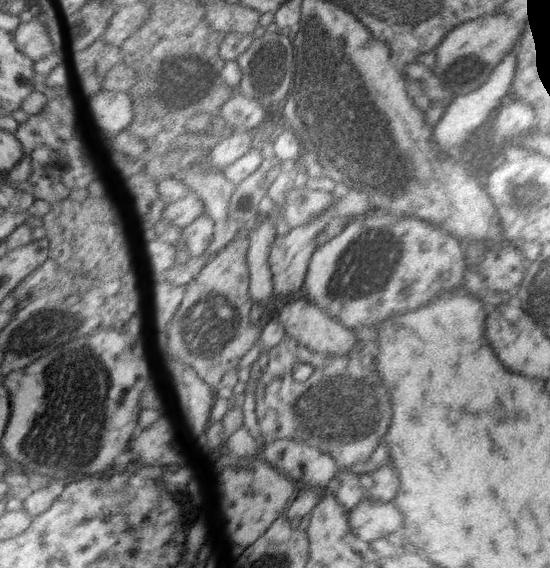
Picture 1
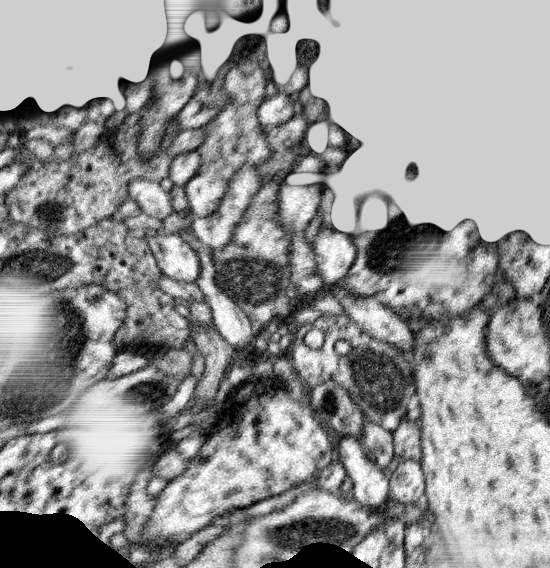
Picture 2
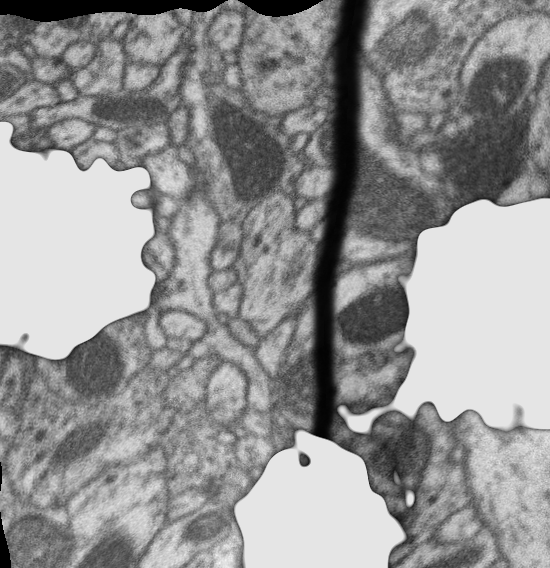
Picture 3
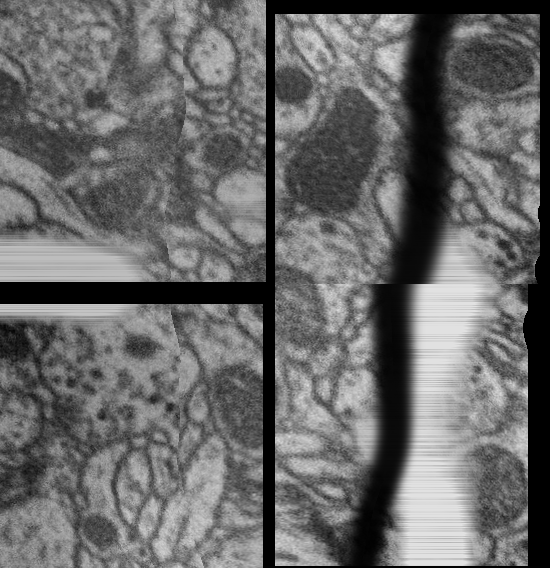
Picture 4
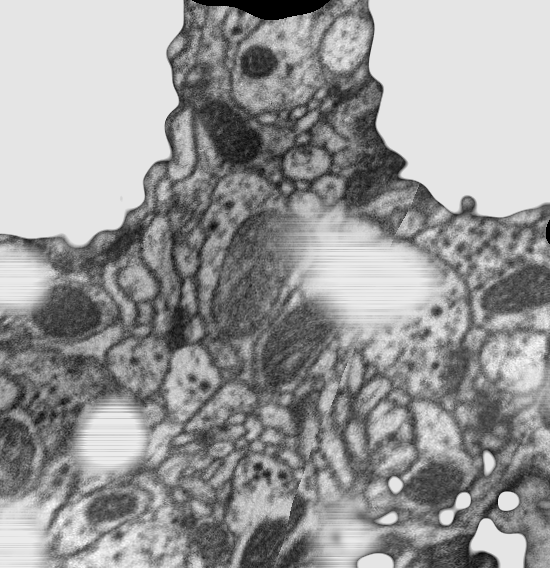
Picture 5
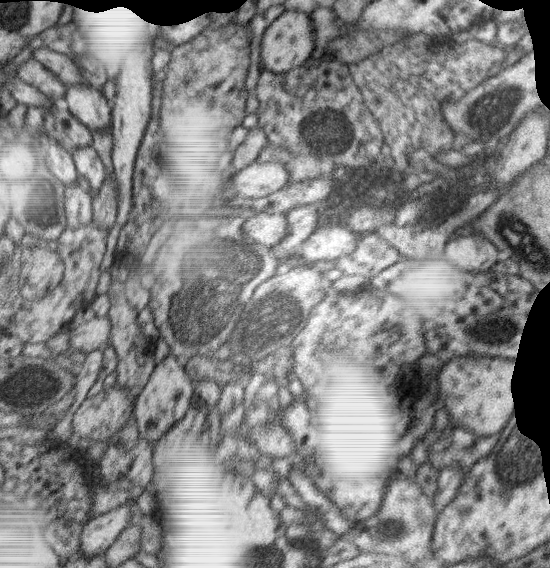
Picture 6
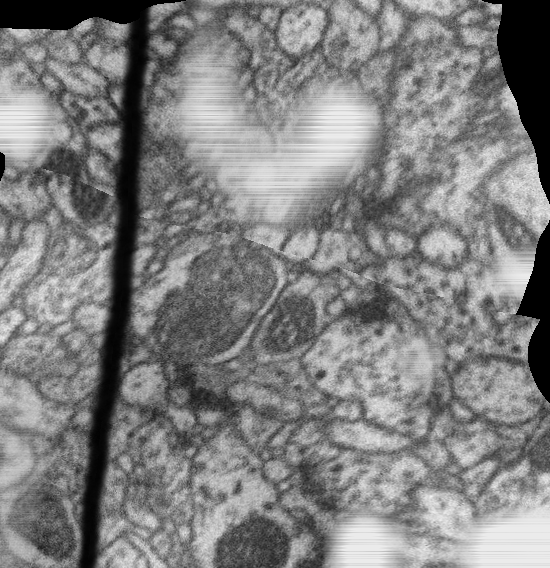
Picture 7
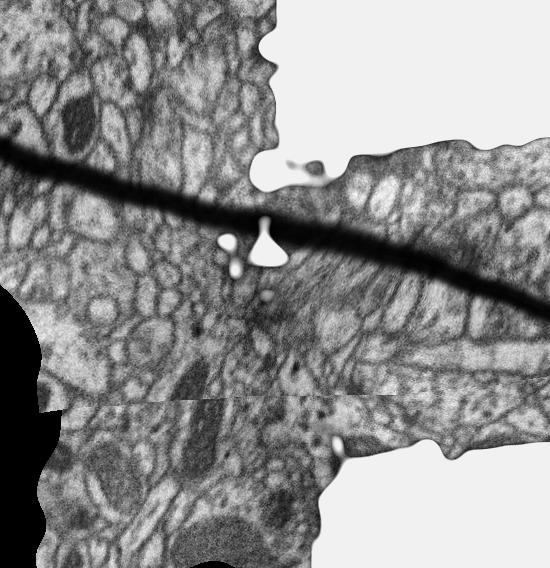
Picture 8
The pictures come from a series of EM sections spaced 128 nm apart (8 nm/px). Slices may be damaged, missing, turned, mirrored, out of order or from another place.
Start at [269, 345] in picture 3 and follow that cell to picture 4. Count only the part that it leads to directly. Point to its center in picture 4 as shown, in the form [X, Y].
[311, 415]

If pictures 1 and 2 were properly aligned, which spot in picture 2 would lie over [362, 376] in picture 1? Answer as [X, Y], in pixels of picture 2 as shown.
[394, 351]

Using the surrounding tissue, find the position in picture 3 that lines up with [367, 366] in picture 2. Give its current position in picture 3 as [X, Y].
[379, 450]

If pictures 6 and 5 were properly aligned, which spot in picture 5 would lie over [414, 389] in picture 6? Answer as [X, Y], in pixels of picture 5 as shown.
[453, 351]

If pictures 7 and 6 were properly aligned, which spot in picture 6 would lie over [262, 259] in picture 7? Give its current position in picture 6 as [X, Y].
[247, 248]

